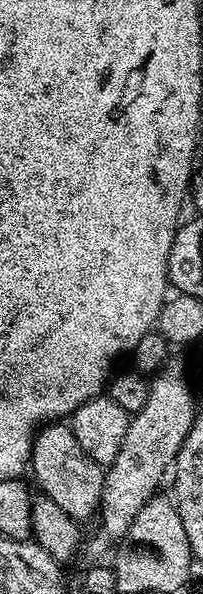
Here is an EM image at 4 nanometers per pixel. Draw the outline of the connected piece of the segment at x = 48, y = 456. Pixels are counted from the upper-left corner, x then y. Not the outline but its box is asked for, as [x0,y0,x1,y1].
[30,422,103,521]

